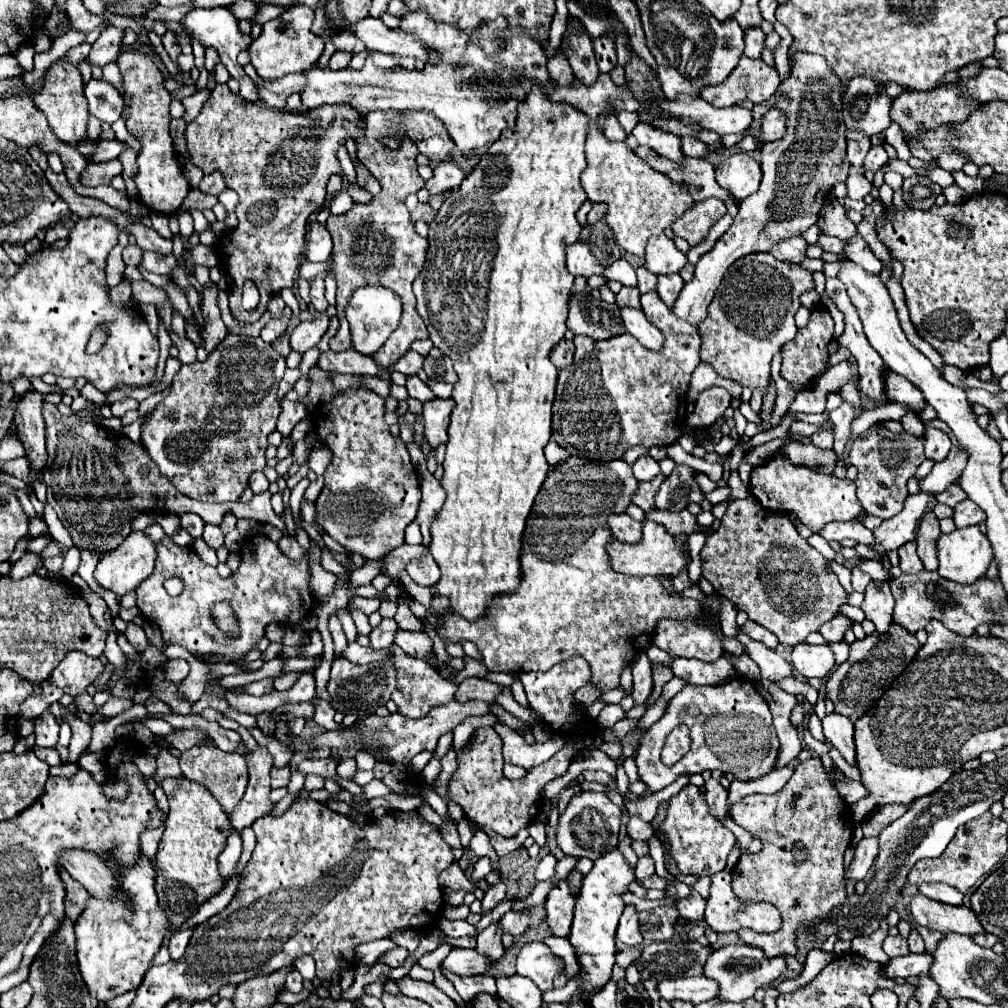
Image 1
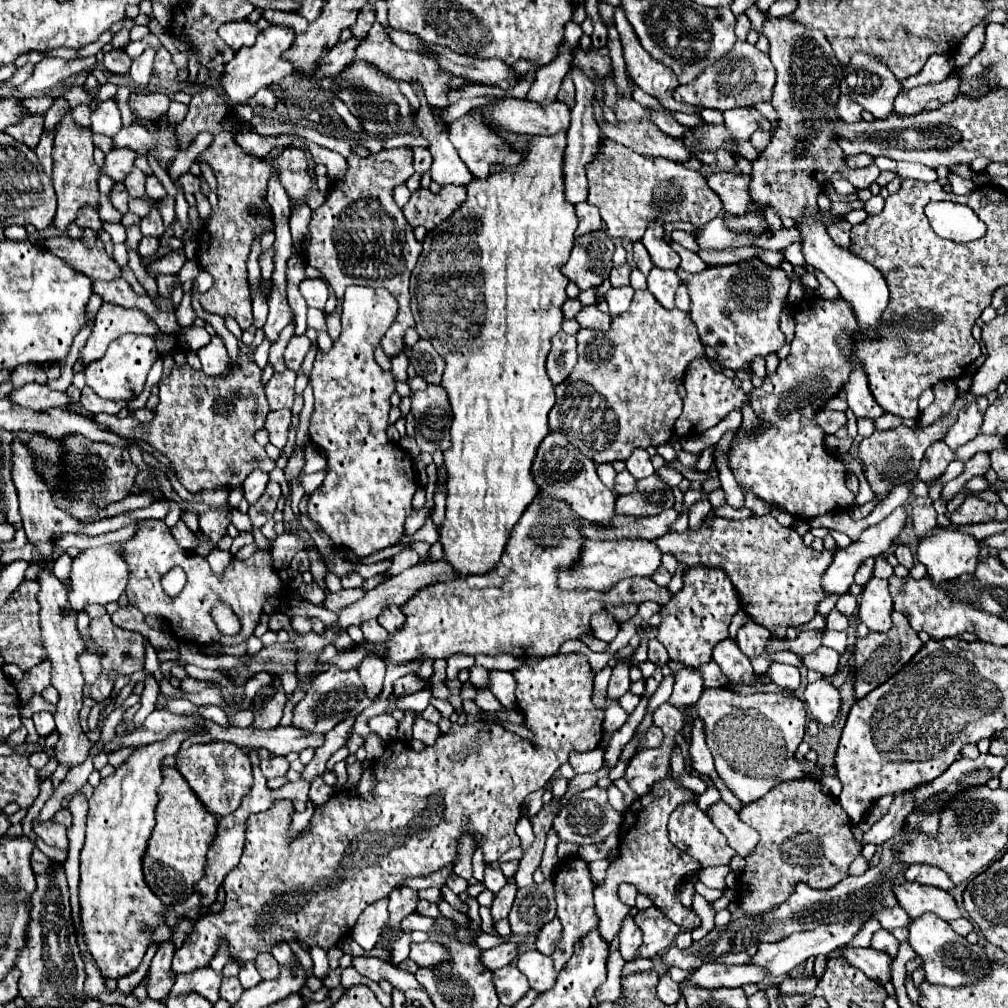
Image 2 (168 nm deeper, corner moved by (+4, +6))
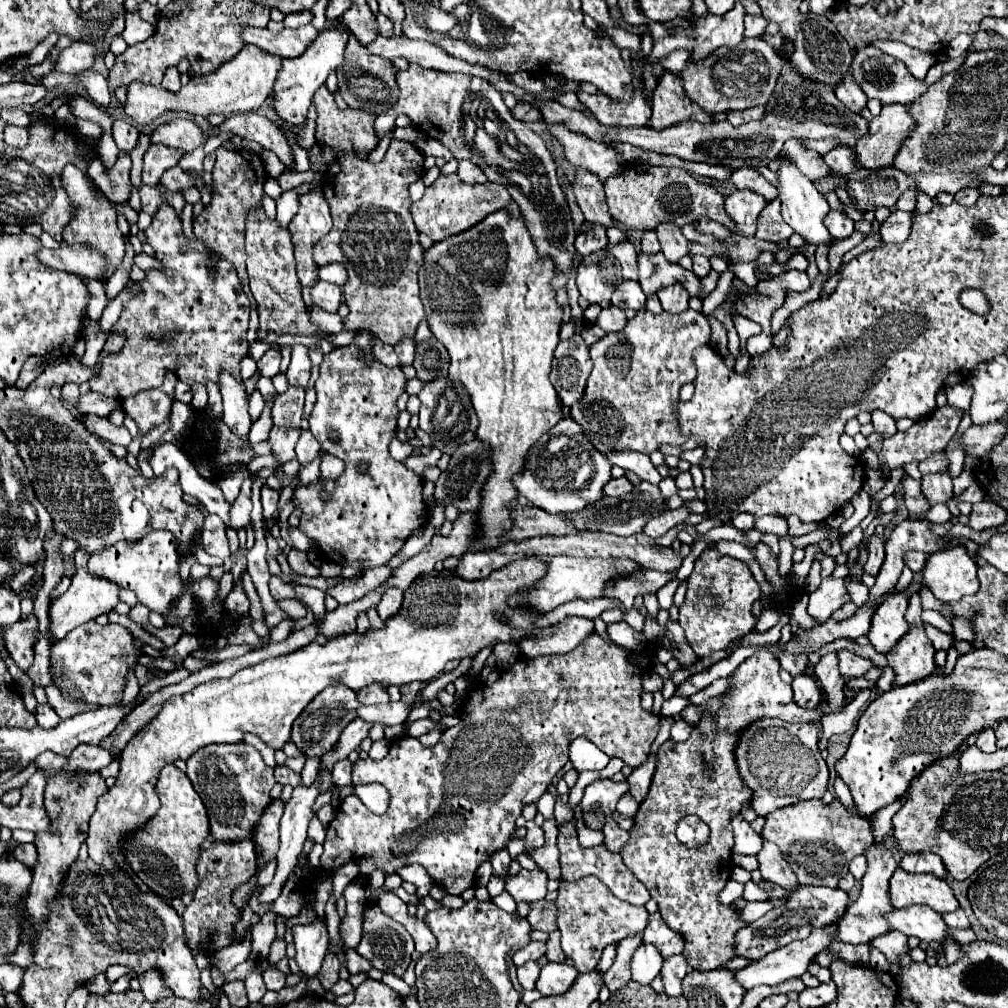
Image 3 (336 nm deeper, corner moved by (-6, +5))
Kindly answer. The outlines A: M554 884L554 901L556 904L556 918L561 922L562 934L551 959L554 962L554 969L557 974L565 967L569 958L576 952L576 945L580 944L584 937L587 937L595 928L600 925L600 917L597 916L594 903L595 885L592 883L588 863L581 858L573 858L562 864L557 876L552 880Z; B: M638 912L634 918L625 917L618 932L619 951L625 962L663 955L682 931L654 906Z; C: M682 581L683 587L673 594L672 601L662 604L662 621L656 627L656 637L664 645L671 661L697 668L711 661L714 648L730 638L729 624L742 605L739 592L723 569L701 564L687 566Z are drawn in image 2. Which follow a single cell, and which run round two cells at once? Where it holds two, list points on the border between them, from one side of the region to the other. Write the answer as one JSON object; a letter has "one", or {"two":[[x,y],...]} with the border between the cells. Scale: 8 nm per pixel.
{"A":"one","B":{"two":[[634,918],[634,923],[640,931],[642,938],[636,955],[638,958]]},"C":"one"}

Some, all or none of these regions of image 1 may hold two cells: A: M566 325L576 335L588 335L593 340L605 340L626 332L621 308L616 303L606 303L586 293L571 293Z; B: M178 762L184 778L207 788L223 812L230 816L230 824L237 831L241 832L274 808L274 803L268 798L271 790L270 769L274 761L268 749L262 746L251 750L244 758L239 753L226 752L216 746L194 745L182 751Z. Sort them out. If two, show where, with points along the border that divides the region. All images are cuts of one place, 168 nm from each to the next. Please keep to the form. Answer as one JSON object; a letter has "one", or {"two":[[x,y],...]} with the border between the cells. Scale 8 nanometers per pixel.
{"A":"one","B":{"two":[[246,758],[246,787],[240,801],[230,815]]}}

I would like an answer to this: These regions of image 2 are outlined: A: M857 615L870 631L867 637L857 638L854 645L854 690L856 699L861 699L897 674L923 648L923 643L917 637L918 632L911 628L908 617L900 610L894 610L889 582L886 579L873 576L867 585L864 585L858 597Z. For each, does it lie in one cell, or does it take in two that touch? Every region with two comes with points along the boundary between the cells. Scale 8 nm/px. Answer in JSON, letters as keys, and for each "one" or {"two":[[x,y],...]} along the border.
{"A":{"two":[[894,610],[891,613],[892,624],[887,630],[884,632],[870,632]]}}

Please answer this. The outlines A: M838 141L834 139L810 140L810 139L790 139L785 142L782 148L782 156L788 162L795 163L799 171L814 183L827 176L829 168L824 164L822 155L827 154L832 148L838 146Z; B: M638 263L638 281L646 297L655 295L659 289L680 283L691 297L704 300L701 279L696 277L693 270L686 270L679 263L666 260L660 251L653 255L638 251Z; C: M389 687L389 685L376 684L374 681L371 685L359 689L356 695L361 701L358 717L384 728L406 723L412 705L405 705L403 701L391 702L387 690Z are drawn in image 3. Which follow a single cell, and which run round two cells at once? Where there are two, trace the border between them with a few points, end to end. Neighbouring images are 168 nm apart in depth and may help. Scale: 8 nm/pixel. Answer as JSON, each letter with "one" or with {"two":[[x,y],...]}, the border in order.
{"A":{"two":[[799,140],[805,147],[821,155]]},"B":"one","C":{"two":[[391,702],[376,704],[361,705]]}}

